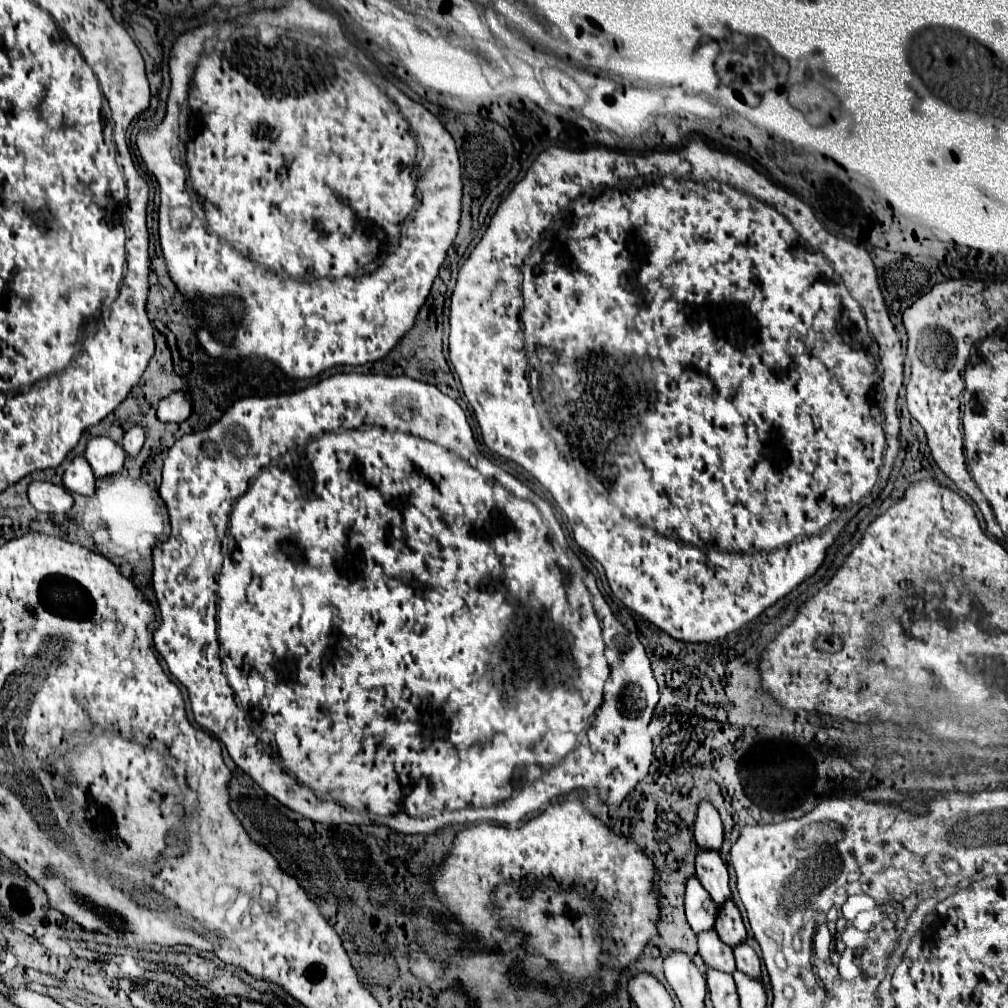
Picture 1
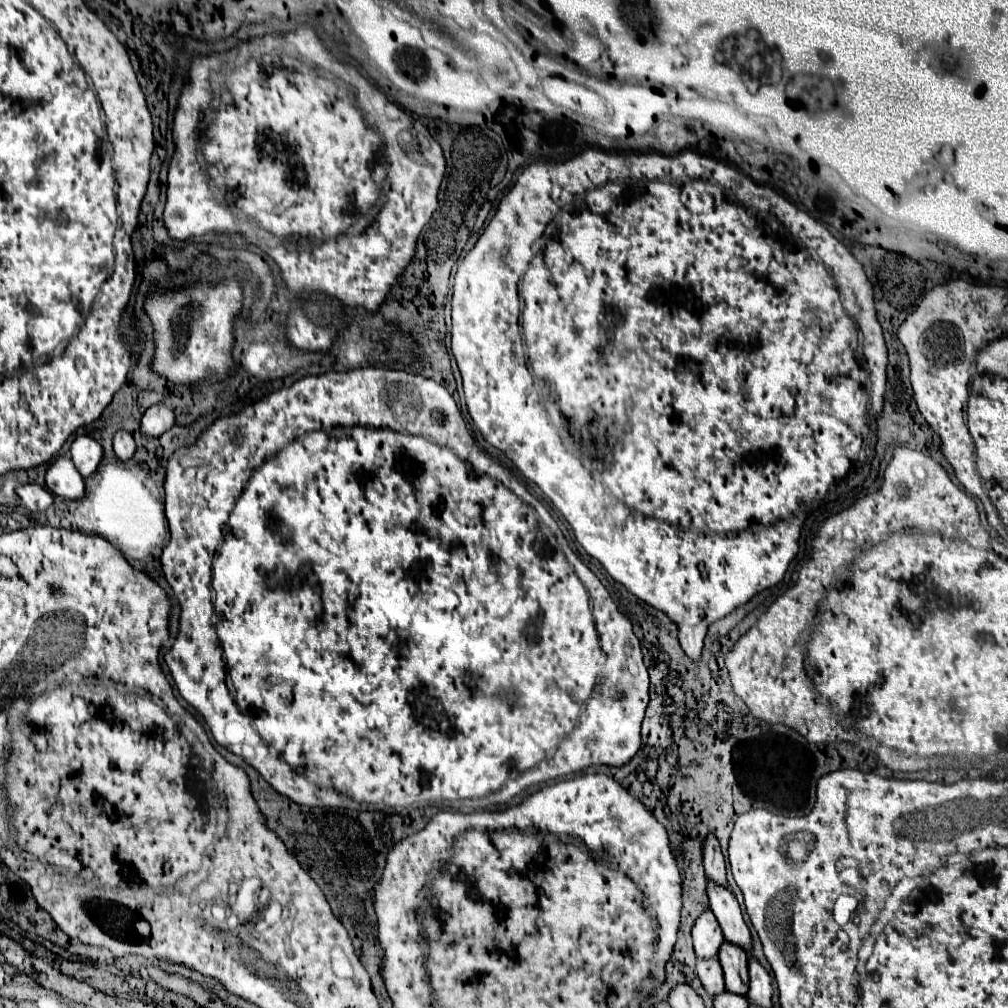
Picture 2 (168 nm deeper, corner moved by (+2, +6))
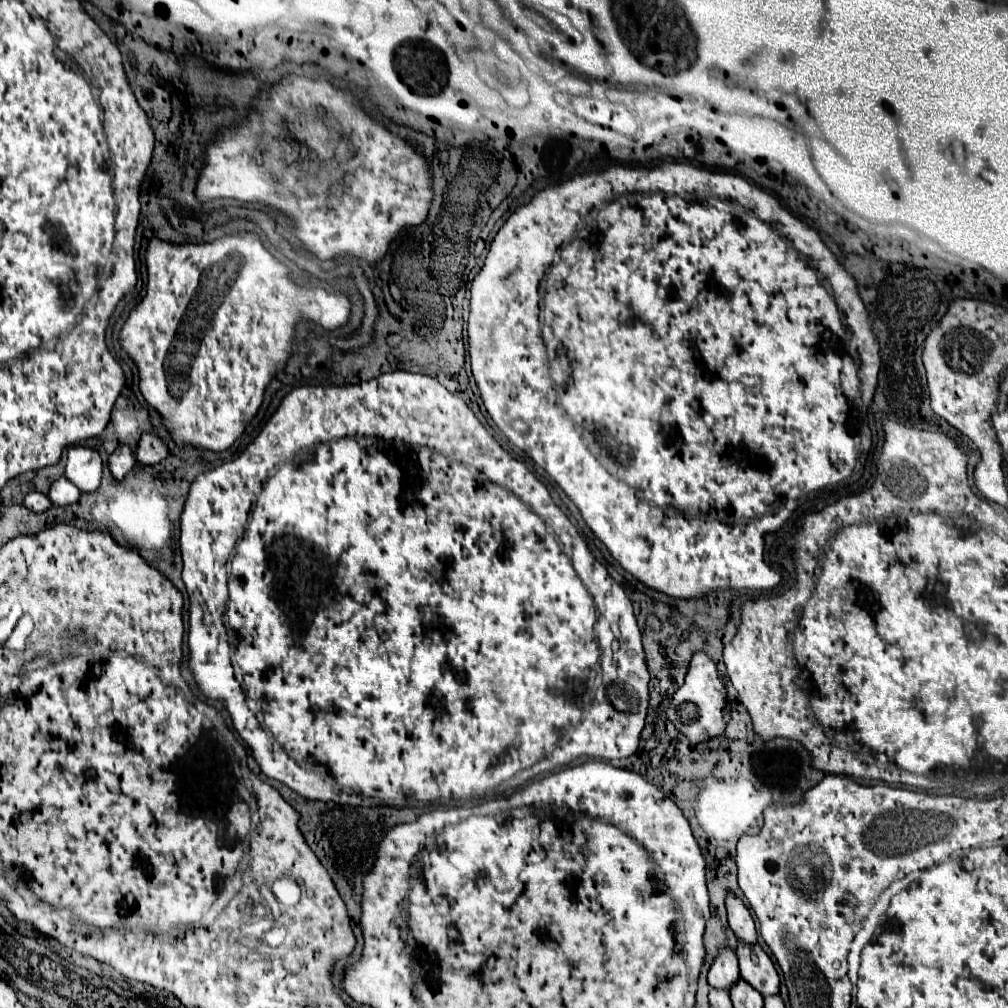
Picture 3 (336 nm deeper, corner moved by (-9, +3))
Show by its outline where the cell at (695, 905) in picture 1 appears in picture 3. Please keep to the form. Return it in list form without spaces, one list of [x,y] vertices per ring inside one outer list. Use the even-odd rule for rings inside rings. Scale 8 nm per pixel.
[[[722,948],[720,956],[714,960],[714,964],[708,972],[708,984],[710,984],[710,988],[730,990],[738,980],[740,980],[738,958],[730,948]]]

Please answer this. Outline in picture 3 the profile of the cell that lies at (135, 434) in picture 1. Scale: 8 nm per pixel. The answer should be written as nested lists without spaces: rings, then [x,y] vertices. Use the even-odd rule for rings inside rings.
[[[128,446],[116,448],[108,458],[108,470],[114,480],[122,480],[132,470],[134,464],[136,464],[136,458]]]

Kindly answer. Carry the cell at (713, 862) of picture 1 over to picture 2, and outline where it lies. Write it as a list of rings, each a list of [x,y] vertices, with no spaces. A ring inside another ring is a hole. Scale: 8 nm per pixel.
[[[707,879],[707,893],[709,893],[709,907],[715,913],[725,939],[743,947],[749,953],[751,933],[743,921],[741,907],[739,907],[733,891],[729,887],[717,889],[717,885],[713,885],[713,881]]]

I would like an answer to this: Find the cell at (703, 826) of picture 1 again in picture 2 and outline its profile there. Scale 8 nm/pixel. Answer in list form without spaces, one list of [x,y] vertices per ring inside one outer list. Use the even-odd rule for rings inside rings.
[[[709,833],[703,841],[703,865],[705,865],[705,873],[709,879],[713,879],[721,885],[727,885],[725,861],[723,861],[723,855],[719,849],[719,841],[713,833]]]

